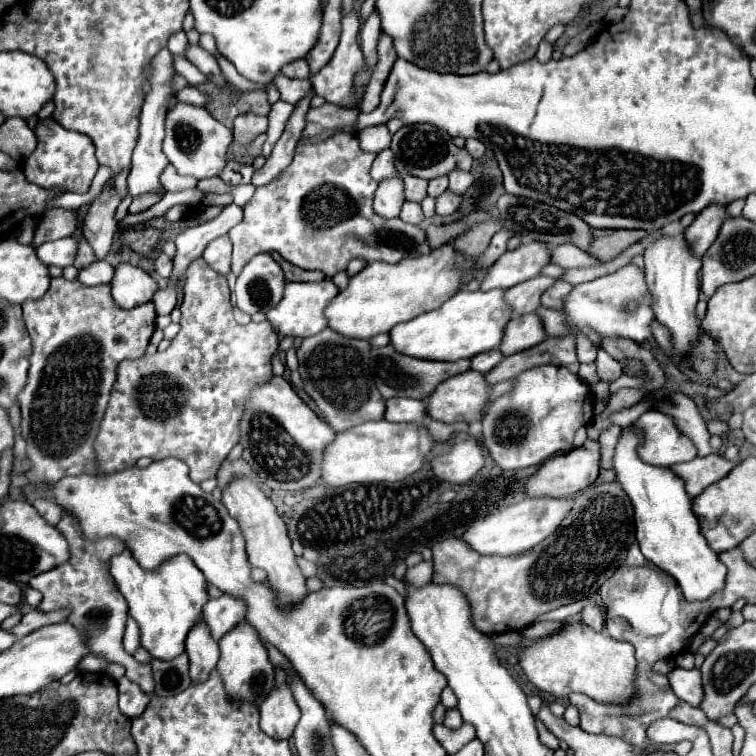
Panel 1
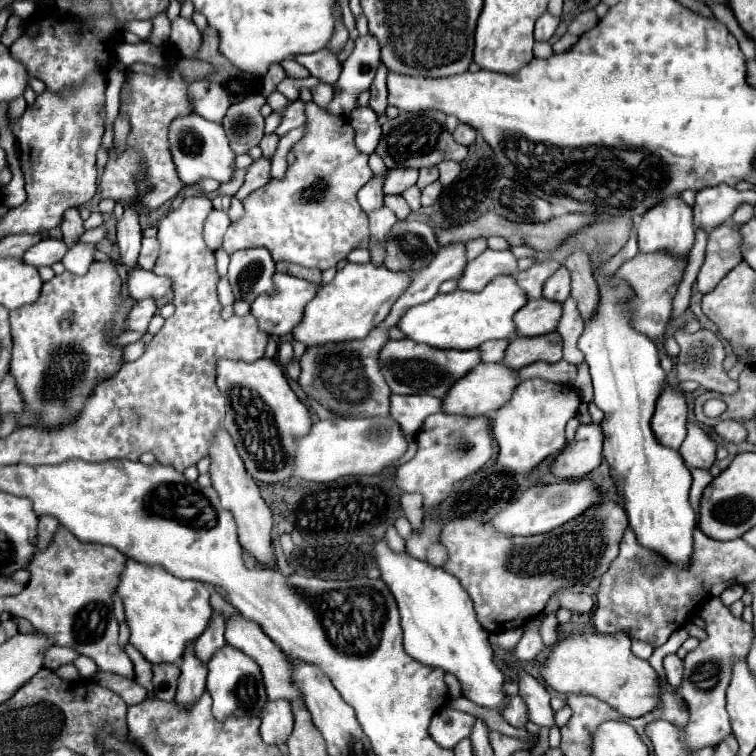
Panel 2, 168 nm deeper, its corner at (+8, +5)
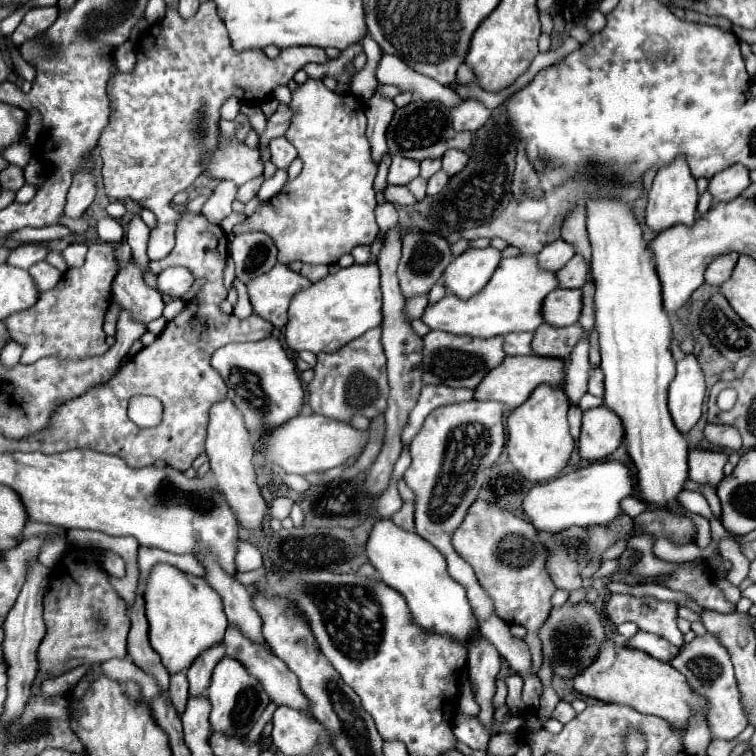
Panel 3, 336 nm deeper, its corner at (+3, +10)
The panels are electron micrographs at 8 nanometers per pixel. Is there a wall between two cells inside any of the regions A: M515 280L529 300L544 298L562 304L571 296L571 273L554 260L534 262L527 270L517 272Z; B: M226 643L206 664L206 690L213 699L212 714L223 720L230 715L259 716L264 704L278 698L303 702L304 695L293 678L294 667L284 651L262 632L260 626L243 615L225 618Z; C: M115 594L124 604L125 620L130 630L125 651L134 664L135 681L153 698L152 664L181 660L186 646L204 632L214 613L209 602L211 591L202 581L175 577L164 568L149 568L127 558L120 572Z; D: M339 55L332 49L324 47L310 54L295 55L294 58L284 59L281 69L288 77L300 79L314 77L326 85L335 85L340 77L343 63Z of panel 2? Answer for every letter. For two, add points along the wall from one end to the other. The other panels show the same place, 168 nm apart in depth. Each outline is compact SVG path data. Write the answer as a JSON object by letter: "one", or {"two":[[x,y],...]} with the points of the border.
{"A":{"two":[[561,265],[543,283],[541,297]]},"B":{"two":[[226,643],[240,648],[258,665],[268,700]]},"C":{"two":[[129,644],[140,653],[151,664]]},"D":{"two":[[292,58],[300,62],[309,75]]}}

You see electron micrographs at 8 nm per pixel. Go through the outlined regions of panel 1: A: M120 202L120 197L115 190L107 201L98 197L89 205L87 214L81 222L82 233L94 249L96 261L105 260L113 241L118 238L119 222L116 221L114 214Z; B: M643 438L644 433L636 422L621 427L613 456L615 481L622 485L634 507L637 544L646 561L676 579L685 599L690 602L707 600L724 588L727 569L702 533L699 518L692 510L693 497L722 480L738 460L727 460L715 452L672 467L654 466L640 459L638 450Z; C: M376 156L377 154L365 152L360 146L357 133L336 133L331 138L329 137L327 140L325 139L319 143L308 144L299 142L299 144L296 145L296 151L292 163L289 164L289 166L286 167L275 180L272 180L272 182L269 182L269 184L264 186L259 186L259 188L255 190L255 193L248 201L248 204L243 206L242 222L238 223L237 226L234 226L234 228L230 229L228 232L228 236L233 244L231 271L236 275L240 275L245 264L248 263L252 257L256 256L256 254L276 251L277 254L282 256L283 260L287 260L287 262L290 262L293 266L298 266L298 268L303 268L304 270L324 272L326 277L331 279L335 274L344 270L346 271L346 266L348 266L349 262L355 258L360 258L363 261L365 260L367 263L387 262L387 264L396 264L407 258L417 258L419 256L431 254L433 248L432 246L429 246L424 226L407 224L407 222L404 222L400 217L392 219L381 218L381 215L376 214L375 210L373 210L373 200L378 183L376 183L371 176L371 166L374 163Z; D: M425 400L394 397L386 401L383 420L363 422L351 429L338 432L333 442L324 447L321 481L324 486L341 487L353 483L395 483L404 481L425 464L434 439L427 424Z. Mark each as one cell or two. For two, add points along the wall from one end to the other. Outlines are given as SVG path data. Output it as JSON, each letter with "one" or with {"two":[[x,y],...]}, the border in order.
{"A":"one","B":{"two":[[671,467],[684,482],[685,490],[692,497]]},"C":"one","D":{"two":[[384,419],[394,422],[412,421],[426,426]]}}

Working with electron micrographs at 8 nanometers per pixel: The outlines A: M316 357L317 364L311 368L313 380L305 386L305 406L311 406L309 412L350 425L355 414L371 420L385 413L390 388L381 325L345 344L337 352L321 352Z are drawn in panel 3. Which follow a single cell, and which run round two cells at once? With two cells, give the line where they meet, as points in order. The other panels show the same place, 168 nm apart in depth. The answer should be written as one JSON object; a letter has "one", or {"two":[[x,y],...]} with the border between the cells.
{"A":"one"}

